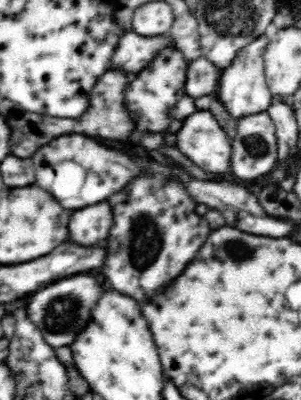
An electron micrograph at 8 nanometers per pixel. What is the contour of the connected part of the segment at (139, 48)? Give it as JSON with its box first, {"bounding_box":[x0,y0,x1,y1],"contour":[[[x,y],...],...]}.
{"bounding_box":[108,30,175,73],"contour":[[[127,30],[114,50],[114,56],[110,60],[112,64],[108,70],[124,69],[124,71],[138,73],[148,68],[164,48],[172,48],[172,46],[175,46],[174,37],[169,33],[145,37]]]}

